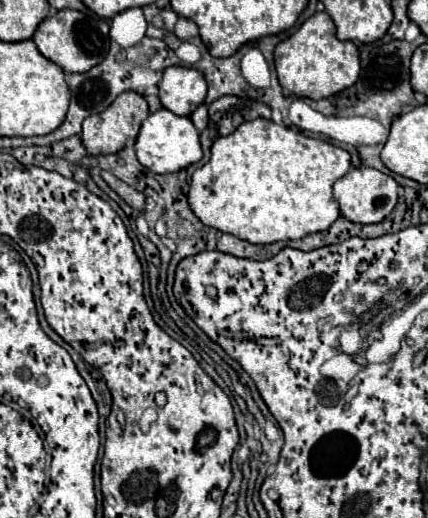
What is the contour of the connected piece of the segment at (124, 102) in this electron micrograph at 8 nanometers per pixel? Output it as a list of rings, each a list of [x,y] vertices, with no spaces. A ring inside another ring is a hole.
[[[124,92],[104,112],[92,114],[92,116],[88,116],[84,120],[82,134],[80,134],[82,144],[88,150],[88,154],[92,154],[92,156],[98,156],[98,154],[114,154],[118,150],[122,150],[122,146],[124,146],[124,142],[128,138],[136,138],[138,128],[140,128],[142,120],[148,114],[150,114],[148,112],[148,104],[146,104],[146,100],[138,92]]]

